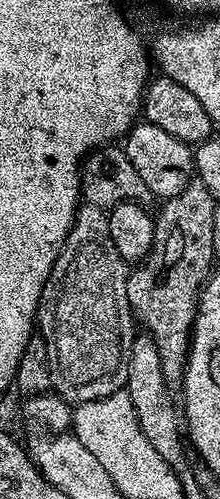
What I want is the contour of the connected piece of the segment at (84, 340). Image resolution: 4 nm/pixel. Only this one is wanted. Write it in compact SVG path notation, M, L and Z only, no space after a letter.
M81 206L42 289L36 312L38 333L46 341L46 353L50 353L51 390L67 403L79 405L98 401L102 397L110 397L110 393L125 390L134 338L134 316L126 297L128 273L129 268L118 249L114 249L114 241L110 237L108 211L102 207Z

